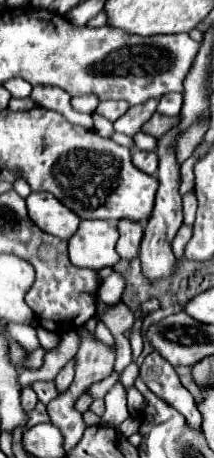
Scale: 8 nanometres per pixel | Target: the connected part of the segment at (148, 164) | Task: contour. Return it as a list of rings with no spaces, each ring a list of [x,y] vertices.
[[[133,151],[133,165],[137,165],[137,169],[149,173],[149,175],[157,175],[157,153],[145,153],[145,151]]]

